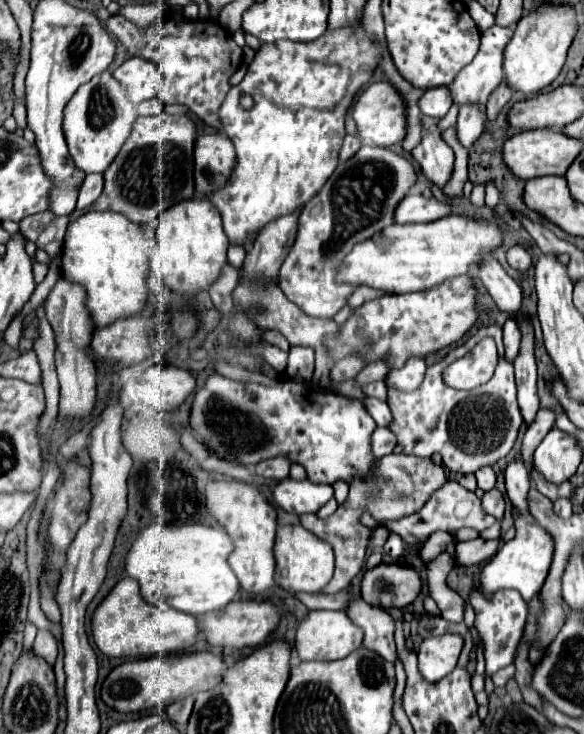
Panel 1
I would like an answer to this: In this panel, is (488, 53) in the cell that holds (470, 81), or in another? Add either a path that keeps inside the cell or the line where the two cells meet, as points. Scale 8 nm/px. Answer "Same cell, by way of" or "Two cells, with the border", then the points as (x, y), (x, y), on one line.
Same cell, by way of (488, 72)

